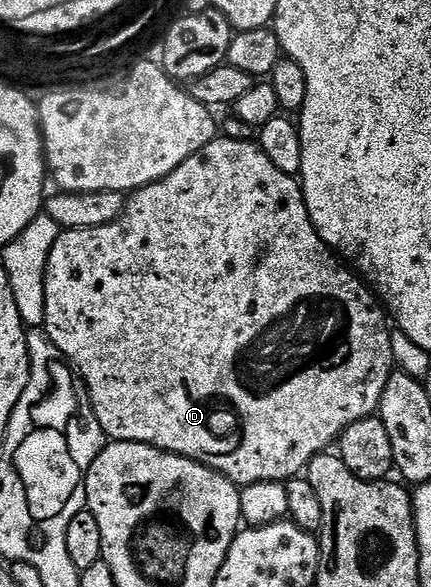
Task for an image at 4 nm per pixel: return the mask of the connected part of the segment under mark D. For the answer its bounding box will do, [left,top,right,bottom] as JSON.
[43,136,395,488]

